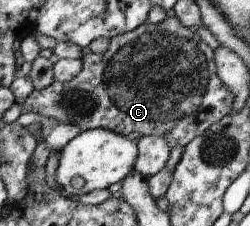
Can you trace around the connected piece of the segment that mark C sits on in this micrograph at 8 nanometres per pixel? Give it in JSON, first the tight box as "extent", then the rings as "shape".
{"extent":[21,17,234,149],"shape":[[[177,17],[166,18],[158,24],[153,24],[148,21],[144,22],[138,31],[131,31],[126,35],[118,35],[118,39],[109,40],[110,49],[106,53],[97,54],[90,52],[83,55],[81,60],[82,67],[80,73],[67,82],[59,82],[55,80],[51,85],[42,90],[34,90],[24,101],[21,102],[23,113],[25,111],[36,112],[36,115],[44,115],[44,117],[52,117],[53,120],[62,123],[76,124],[82,132],[91,130],[92,128],[104,128],[114,133],[127,136],[133,141],[137,141],[145,136],[160,136],[166,139],[171,149],[180,145],[187,147],[190,140],[197,138],[208,131],[209,127],[220,121],[224,116],[232,112],[232,103],[234,103],[234,94],[226,87],[226,84],[218,77],[217,67],[215,64],[215,51],[208,46],[196,30],[185,28]]]}

